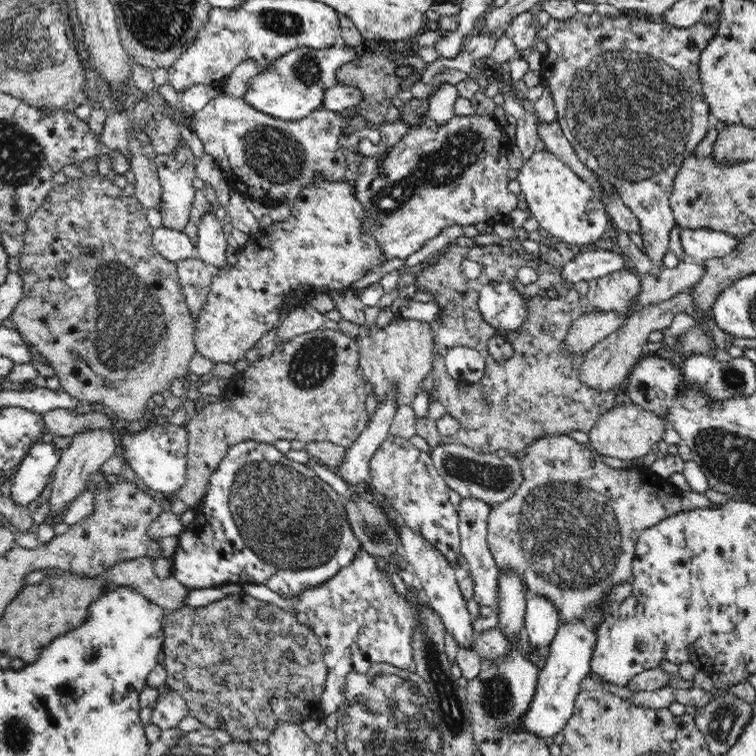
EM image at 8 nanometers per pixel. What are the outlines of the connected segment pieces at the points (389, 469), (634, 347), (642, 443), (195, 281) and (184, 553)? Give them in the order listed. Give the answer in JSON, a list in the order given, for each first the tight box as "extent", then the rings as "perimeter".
[{"extent":[367,434,461,568],"perimeter":[[[389,434],[372,455],[369,467],[367,488],[380,493],[380,497],[394,507],[410,529],[420,533],[446,557],[450,565],[458,568],[457,558],[461,554],[458,511],[450,502],[449,486],[434,467],[429,453],[416,448],[407,438]]]},{"extent":[578,290,728,391],"perimeter":[[[688,290],[684,293],[680,292],[668,301],[649,304],[648,306],[636,310],[634,314],[630,314],[618,330],[611,332],[604,340],[597,342],[585,353],[584,362],[582,362],[580,368],[578,368],[578,379],[588,385],[588,387],[596,389],[596,391],[607,391],[610,389],[621,390],[622,387],[620,383],[627,377],[632,366],[636,364],[636,360],[642,355],[641,350],[644,349],[650,332],[669,327],[675,315],[679,312],[686,312],[688,315],[694,313],[694,315],[704,317],[704,324],[713,332],[713,336],[716,336],[720,341],[726,341],[728,336],[716,325],[712,319],[712,313],[703,314],[703,312],[693,304],[691,293],[692,290]]]},{"extent":[588,403,666,461],"perimeter":[[[634,403],[621,404],[605,412],[596,426],[590,429],[588,445],[600,455],[633,461],[635,458],[644,457],[654,444],[663,440],[666,429],[665,421],[652,411],[644,410]]]},{"extent":[177,255,215,317],"perimeter":[[[194,255],[177,262],[177,274],[186,304],[193,317],[198,317],[210,293],[215,267]]]},{"extent":[172,440,361,598],"perimeter":[[[247,440],[232,445],[224,455],[221,463],[210,475],[204,498],[198,505],[193,523],[186,527],[186,530],[178,536],[177,548],[172,555],[173,577],[189,589],[217,587],[228,582],[237,584],[256,583],[266,584],[270,590],[273,590],[283,598],[294,598],[310,587],[321,585],[329,578],[332,578],[341,568],[348,566],[360,548],[361,544],[358,542],[358,537],[354,536],[352,525],[348,525],[346,520],[346,509],[344,509],[342,496],[320,479],[318,474],[313,469],[310,469],[308,465],[287,458],[274,445],[262,441]]]}]

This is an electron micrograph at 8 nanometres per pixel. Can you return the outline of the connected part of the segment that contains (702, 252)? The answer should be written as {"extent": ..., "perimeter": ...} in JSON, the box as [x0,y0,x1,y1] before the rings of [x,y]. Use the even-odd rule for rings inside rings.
{"extent":[680,228,740,262],"perimeter":[[[681,228],[680,240],[689,260],[703,262],[710,258],[724,258],[730,254],[740,239],[734,235],[710,229]]]}

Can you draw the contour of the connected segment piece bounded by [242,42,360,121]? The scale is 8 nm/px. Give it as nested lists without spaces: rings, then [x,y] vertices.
[[[341,42],[325,49],[298,47],[280,58],[266,69],[250,77],[246,82],[246,93],[242,98],[252,108],[285,121],[303,119],[323,106],[324,93],[337,84],[337,70],[354,60],[360,49]]]

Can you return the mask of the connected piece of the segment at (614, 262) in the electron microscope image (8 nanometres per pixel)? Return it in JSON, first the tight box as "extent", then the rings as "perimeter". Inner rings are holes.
{"extent":[560,249,631,284],"perimeter":[[[595,249],[578,253],[571,261],[560,268],[562,279],[569,284],[580,281],[592,282],[605,278],[618,270],[631,267],[628,259],[618,252]]]}

